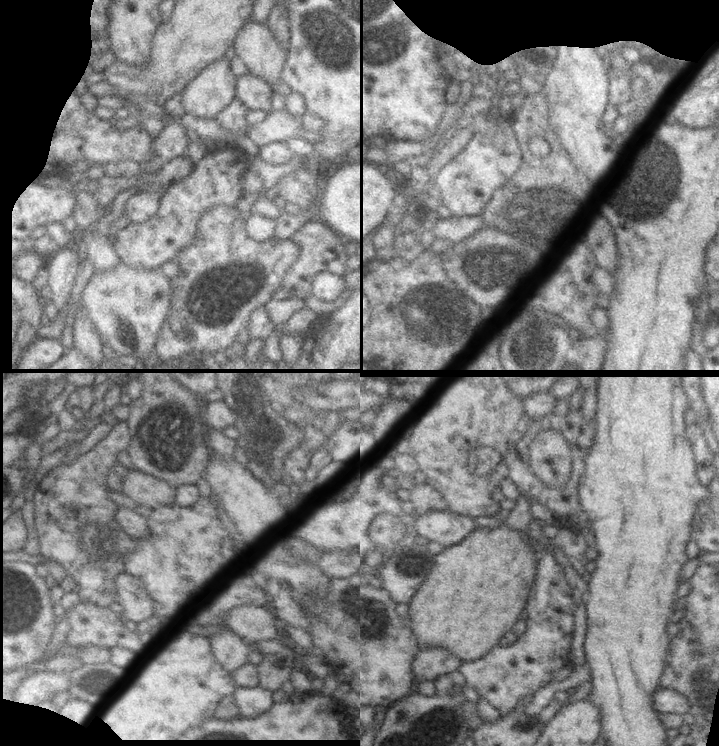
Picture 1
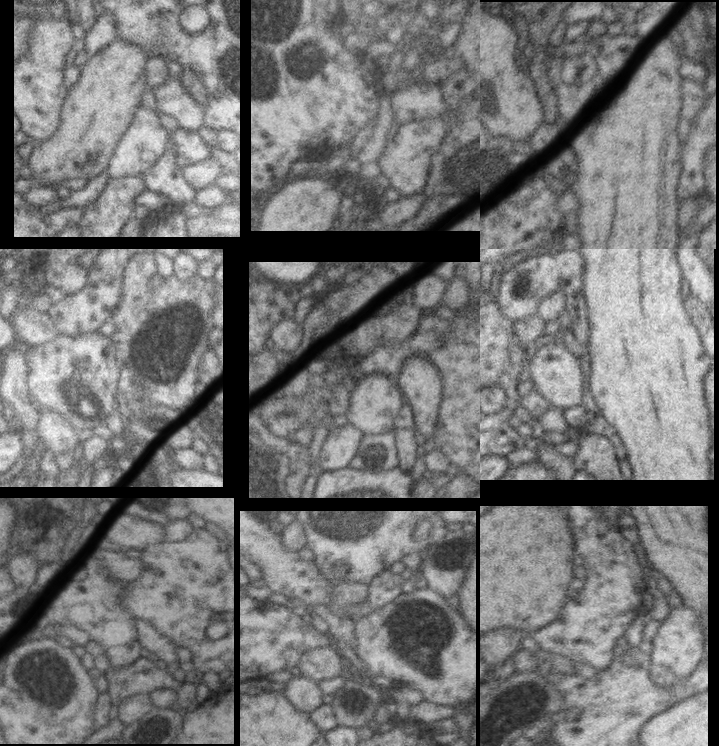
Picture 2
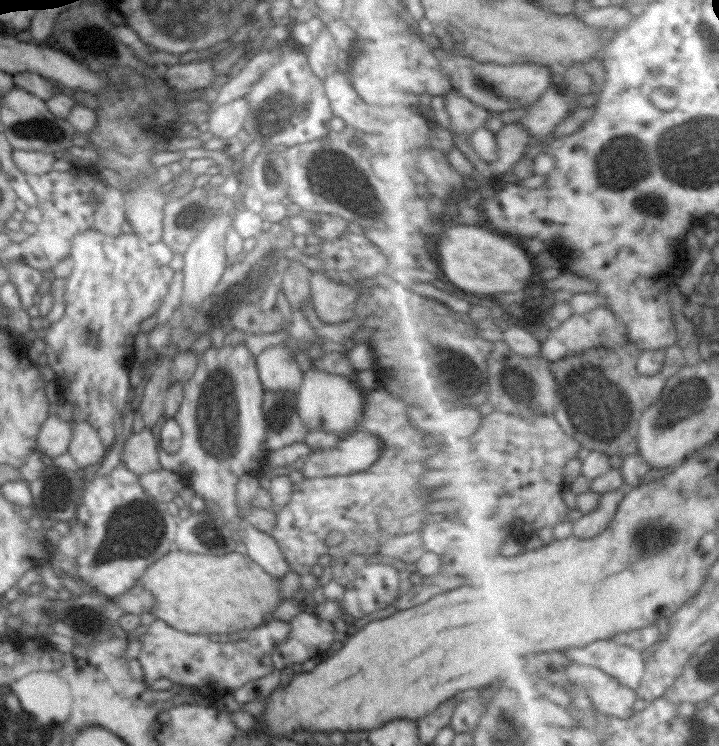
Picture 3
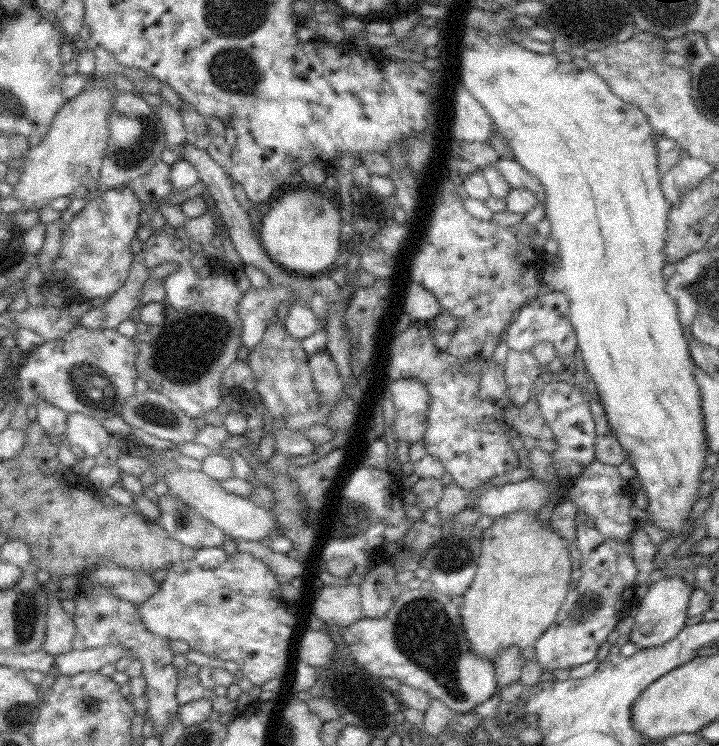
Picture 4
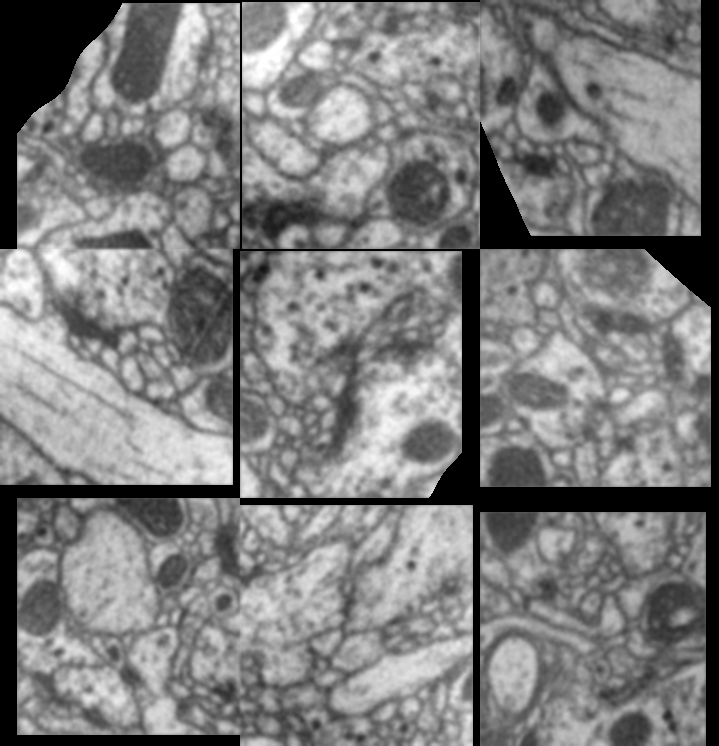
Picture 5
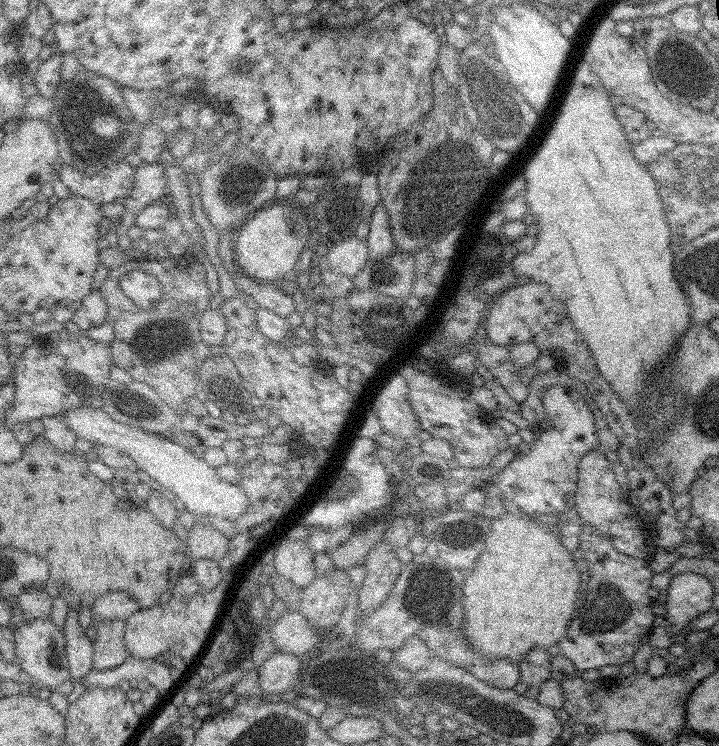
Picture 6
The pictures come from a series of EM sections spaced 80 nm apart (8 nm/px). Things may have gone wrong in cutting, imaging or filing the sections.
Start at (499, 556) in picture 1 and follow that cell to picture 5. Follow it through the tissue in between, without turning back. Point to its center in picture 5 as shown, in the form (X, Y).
(105, 572)

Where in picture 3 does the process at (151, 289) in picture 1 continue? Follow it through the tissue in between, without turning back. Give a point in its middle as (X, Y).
(291, 107)

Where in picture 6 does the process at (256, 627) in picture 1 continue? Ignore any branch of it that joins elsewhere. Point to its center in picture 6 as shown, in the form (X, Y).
(289, 633)

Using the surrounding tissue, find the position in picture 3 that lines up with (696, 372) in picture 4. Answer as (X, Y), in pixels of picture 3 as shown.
(425, 708)

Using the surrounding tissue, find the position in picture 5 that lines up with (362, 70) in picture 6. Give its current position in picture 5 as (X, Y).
(318, 319)

